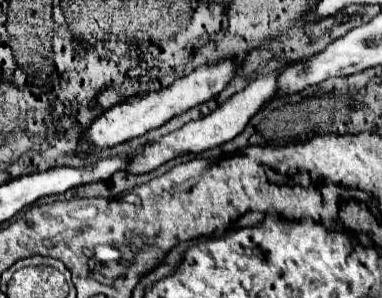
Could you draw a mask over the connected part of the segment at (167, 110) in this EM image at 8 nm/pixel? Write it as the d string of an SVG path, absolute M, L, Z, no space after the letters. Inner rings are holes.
M219 61L217 65L209 65L209 67L201 67L201 69L193 71L191 75L175 81L167 89L161 89L157 93L145 93L145 95L131 97L131 101L125 101L117 107L111 107L107 113L97 117L91 123L91 127L85 131L85 137L93 147L99 147L99 149L113 147L113 145L129 141L133 137L141 137L149 129L155 129L155 127L163 125L165 121L173 119L175 115L181 115L187 109L201 105L209 99L213 99L215 95L219 95L223 91L223 87L231 81L235 67L237 67L237 61Z

